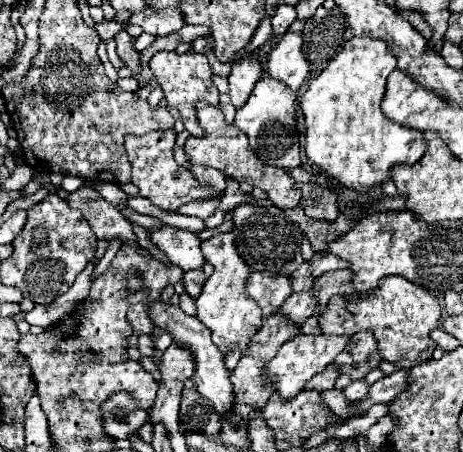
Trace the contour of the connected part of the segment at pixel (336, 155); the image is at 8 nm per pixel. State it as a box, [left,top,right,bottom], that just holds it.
[300,24,426,192]

